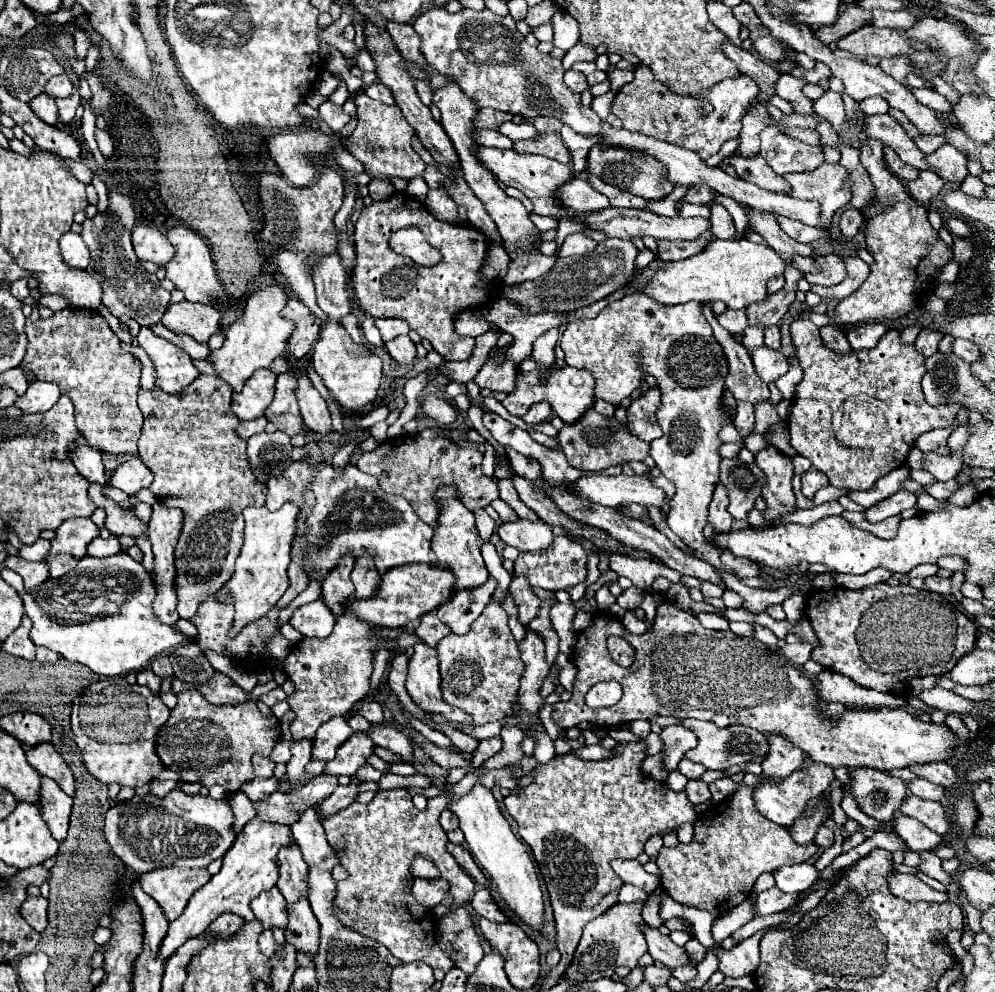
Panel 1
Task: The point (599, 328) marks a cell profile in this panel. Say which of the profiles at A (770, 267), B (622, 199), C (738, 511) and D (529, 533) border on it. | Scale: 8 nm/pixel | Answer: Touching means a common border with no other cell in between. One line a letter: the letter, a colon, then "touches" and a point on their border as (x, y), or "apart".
A: touches (670, 305)
B: apart
C: touches (720, 470)
D: apart

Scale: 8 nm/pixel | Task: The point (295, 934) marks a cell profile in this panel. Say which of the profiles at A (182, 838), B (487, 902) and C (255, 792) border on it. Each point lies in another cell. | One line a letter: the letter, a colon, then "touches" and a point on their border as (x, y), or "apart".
A: apart
B: apart
C: apart

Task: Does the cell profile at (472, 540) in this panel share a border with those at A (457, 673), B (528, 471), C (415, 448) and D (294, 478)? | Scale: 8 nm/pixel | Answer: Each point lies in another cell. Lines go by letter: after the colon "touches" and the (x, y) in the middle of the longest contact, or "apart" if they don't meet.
A: apart
B: apart
C: touches (441, 502)
D: touches (430, 546)

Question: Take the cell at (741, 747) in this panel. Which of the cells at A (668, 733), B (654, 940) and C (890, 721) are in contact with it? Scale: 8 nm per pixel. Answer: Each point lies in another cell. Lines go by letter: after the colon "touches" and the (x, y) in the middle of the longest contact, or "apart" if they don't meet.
A: touches (692, 747)
B: apart
C: touches (731, 724)

